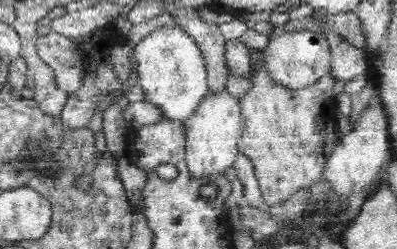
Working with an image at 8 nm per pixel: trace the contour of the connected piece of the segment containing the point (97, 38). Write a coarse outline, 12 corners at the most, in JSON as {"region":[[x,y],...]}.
{"region":[[115,24],[70,38],[85,61],[82,88],[59,116],[67,134],[89,128],[139,86],[124,82],[111,51],[130,43]]}

